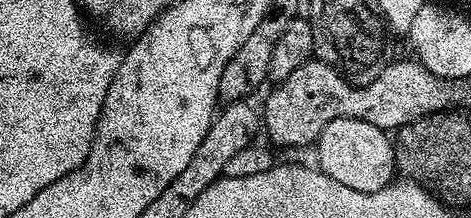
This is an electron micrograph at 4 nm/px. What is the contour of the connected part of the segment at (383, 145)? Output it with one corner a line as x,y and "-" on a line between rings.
355,118
332,120
322,129
316,149
317,169
336,180
336,184
344,184
344,188
356,188
356,192
370,194
384,189
395,177
394,143
391,135
376,128
376,124
368,124

